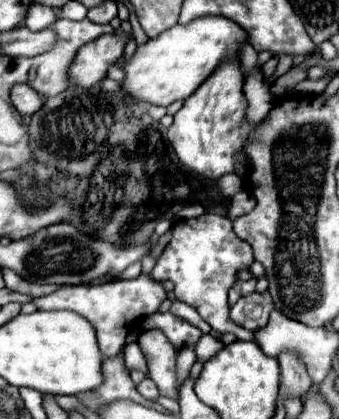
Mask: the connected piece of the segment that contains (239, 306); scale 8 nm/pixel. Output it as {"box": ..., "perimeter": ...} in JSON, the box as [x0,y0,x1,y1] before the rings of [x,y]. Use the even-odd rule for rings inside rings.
{"box":[231,291,274,332],"perimeter":[[[268,291],[254,292],[241,297],[231,307],[231,321],[254,332],[267,324],[269,315],[274,308],[273,299]]]}

